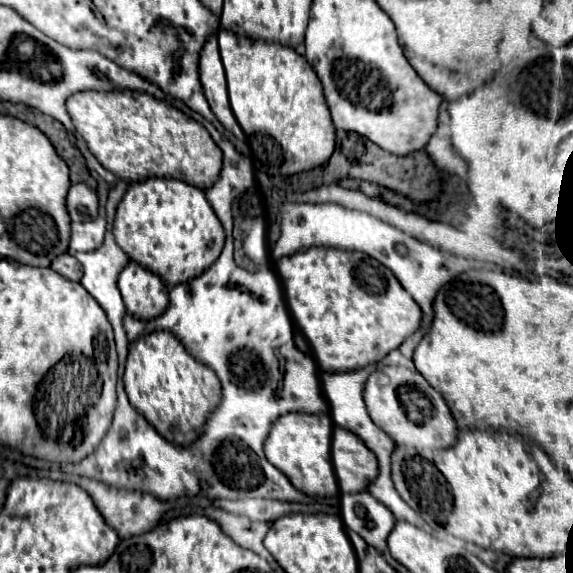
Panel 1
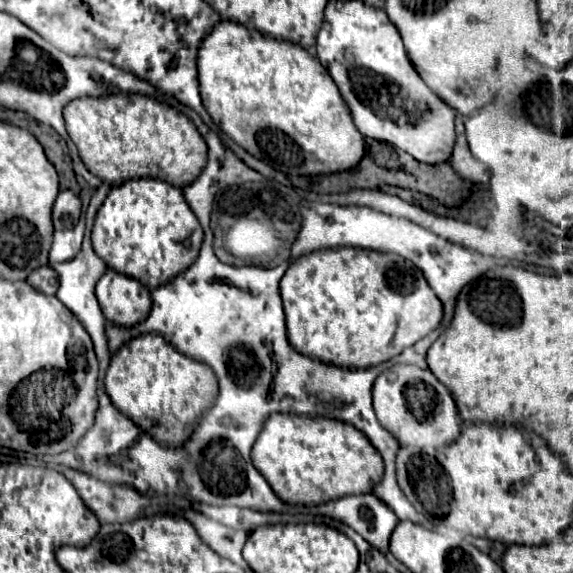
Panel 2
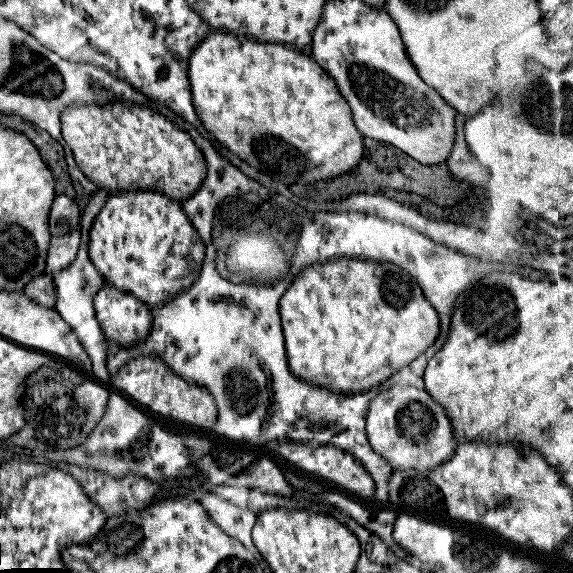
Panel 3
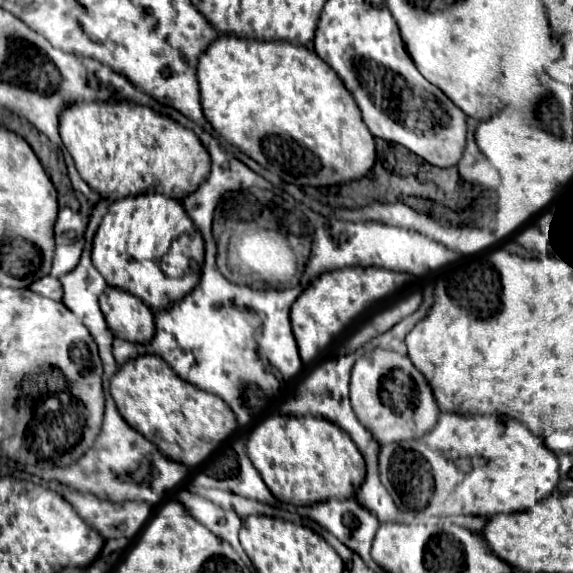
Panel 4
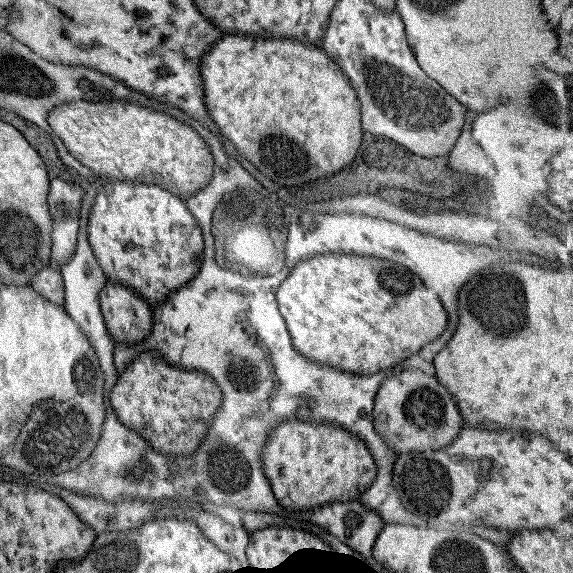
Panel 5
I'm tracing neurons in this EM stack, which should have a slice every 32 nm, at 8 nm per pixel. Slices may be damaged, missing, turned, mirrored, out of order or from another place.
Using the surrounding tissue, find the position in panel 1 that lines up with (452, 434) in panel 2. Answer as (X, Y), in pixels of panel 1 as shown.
(450, 442)

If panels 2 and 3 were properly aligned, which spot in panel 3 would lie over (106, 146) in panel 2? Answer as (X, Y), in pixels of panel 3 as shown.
(102, 151)

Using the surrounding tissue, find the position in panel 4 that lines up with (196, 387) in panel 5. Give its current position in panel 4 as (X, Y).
(209, 408)

